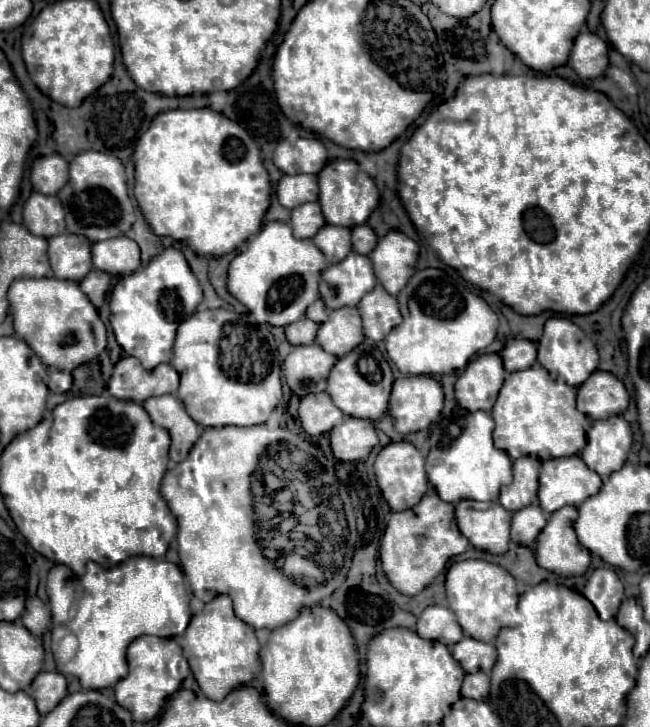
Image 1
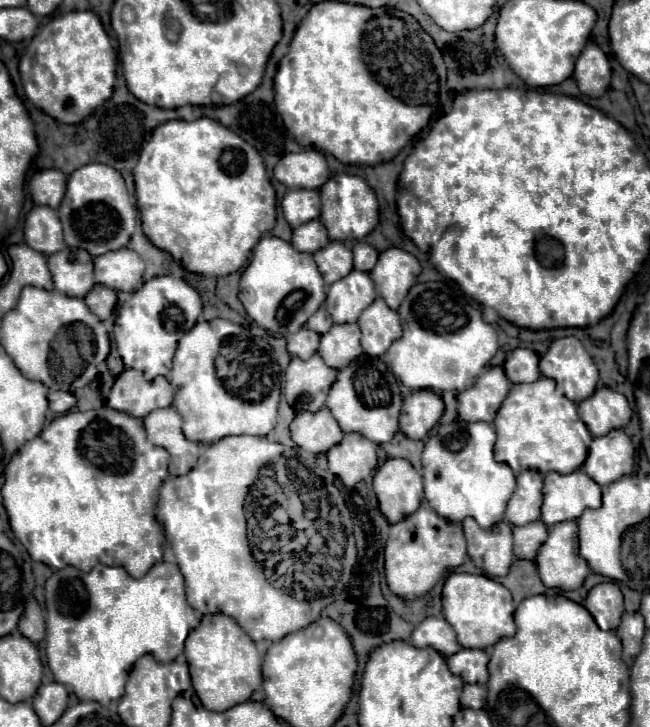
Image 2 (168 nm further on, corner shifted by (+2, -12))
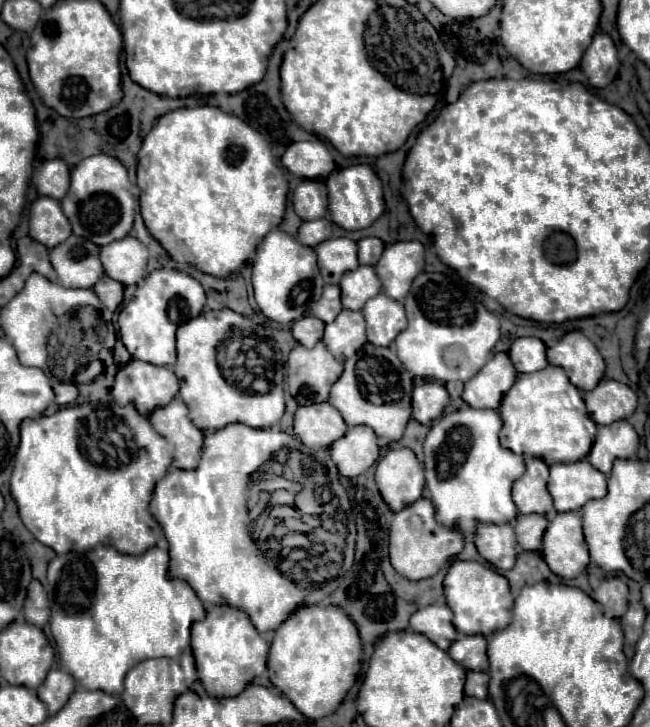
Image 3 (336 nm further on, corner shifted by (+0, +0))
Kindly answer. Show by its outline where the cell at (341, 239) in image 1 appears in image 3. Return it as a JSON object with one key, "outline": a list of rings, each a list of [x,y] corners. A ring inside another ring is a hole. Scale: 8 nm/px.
{"outline":[[[330,238],[318,244],[318,270],[326,284],[338,284],[344,272],[358,268],[356,242],[350,238]]]}

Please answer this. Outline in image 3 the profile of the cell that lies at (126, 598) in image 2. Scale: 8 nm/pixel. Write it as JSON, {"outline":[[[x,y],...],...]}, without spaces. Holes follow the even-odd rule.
{"outline":[[[96,546],[88,552],[70,552],[70,554],[62,554],[56,556],[50,566],[48,566],[48,598],[50,598],[50,628],[52,628],[52,636],[58,644],[58,652],[60,652],[60,664],[66,668],[66,672],[70,672],[74,676],[74,680],[78,680],[78,684],[86,690],[102,690],[102,692],[110,692],[110,694],[122,694],[124,692],[124,676],[126,672],[148,658],[176,658],[182,654],[182,650],[190,644],[190,626],[192,622],[198,622],[204,618],[204,606],[198,600],[198,596],[194,594],[194,590],[184,582],[184,580],[168,580],[166,578],[166,566],[168,566],[168,552],[154,546],[150,550],[146,550],[140,556],[126,556],[120,554],[118,550],[110,548],[110,546]]]}

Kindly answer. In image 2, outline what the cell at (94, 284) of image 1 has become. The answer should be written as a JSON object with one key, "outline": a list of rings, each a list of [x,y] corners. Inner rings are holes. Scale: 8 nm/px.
{"outline":[[[96,284],[92,288],[92,292],[88,292],[88,296],[84,298],[84,302],[92,310],[92,314],[96,314],[100,320],[106,320],[114,312],[116,292],[110,290],[110,288],[106,288],[106,286],[102,286],[102,284]]]}

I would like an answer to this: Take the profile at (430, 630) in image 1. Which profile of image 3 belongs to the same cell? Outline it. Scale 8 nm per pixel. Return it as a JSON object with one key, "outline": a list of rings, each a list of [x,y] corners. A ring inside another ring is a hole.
{"outline":[[[430,604],[420,608],[410,616],[410,628],[428,636],[442,650],[448,650],[448,646],[456,640],[456,628],[452,626],[450,608],[446,606]]]}

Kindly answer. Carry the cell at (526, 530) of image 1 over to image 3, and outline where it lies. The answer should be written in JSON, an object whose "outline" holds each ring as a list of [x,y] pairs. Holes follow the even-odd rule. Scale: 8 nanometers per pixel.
{"outline":[[[520,514],[516,518],[516,526],[514,526],[520,548],[522,550],[540,550],[546,526],[548,526],[546,516],[538,516],[538,514],[522,516]]]}

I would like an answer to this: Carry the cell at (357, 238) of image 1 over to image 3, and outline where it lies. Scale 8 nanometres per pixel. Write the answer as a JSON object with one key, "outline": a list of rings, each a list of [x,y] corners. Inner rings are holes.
{"outline":[[[362,238],[358,242],[358,260],[360,264],[374,266],[384,252],[384,242],[380,238]]]}

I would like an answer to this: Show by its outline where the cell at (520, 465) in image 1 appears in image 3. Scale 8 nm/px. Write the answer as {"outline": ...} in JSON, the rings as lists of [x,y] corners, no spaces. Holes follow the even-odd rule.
{"outline":[[[526,458],[526,472],[514,482],[512,498],[520,514],[546,514],[554,508],[552,496],[546,488],[548,464],[540,458]]]}

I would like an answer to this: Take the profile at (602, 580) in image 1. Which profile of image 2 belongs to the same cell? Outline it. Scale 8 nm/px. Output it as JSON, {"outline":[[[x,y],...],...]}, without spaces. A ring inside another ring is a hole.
{"outline":[[[614,582],[596,584],[584,602],[584,608],[594,616],[602,630],[616,630],[624,612],[622,592]]]}

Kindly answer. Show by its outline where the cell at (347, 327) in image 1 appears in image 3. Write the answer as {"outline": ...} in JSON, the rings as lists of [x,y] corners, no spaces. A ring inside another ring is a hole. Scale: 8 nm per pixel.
{"outline":[[[342,310],[334,322],[326,324],[324,344],[340,362],[348,360],[366,344],[366,322],[362,312]]]}

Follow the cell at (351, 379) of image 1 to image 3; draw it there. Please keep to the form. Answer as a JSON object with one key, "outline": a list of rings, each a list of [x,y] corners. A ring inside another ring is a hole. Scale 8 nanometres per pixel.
{"outline":[[[364,344],[350,360],[344,362],[344,374],[332,386],[328,402],[342,414],[348,426],[364,424],[370,426],[378,438],[396,442],[402,438],[412,416],[412,390],[414,376],[404,368],[394,350]]]}

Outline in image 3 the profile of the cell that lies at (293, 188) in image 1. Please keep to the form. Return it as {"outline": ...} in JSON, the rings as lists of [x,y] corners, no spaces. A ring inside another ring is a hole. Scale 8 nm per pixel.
{"outline":[[[304,180],[294,190],[294,210],[302,220],[318,220],[328,212],[328,190],[322,180]]]}

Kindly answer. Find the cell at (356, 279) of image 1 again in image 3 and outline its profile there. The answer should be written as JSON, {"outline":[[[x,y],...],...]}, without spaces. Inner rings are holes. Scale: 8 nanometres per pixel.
{"outline":[[[360,266],[354,272],[346,272],[340,280],[342,304],[348,310],[362,310],[366,300],[380,292],[380,280],[372,266]]]}

